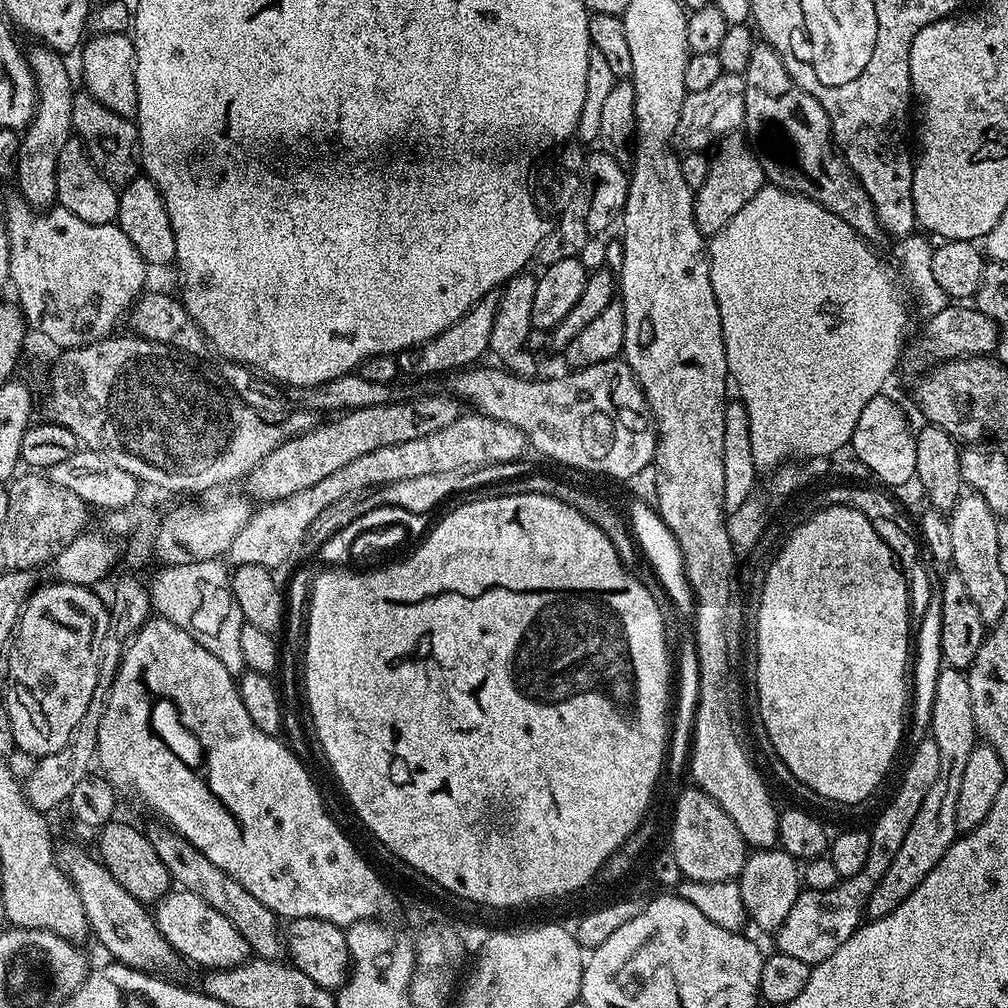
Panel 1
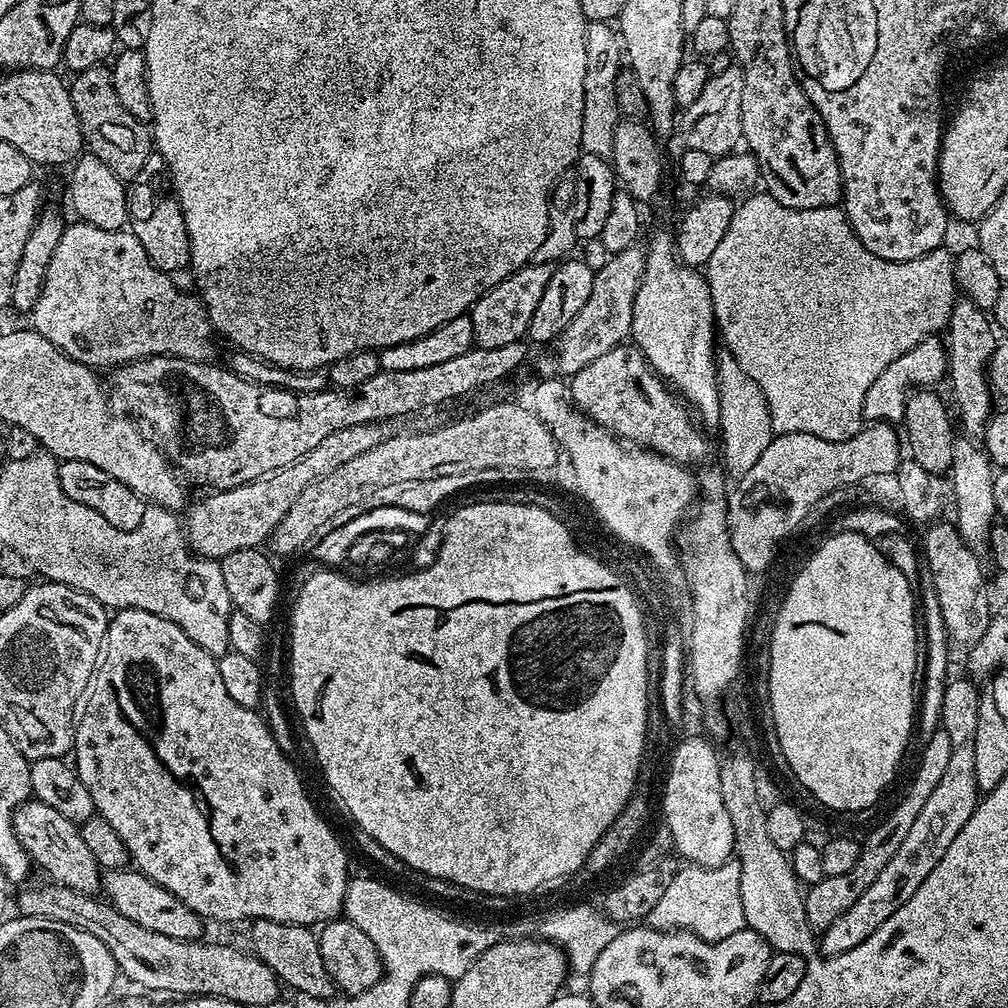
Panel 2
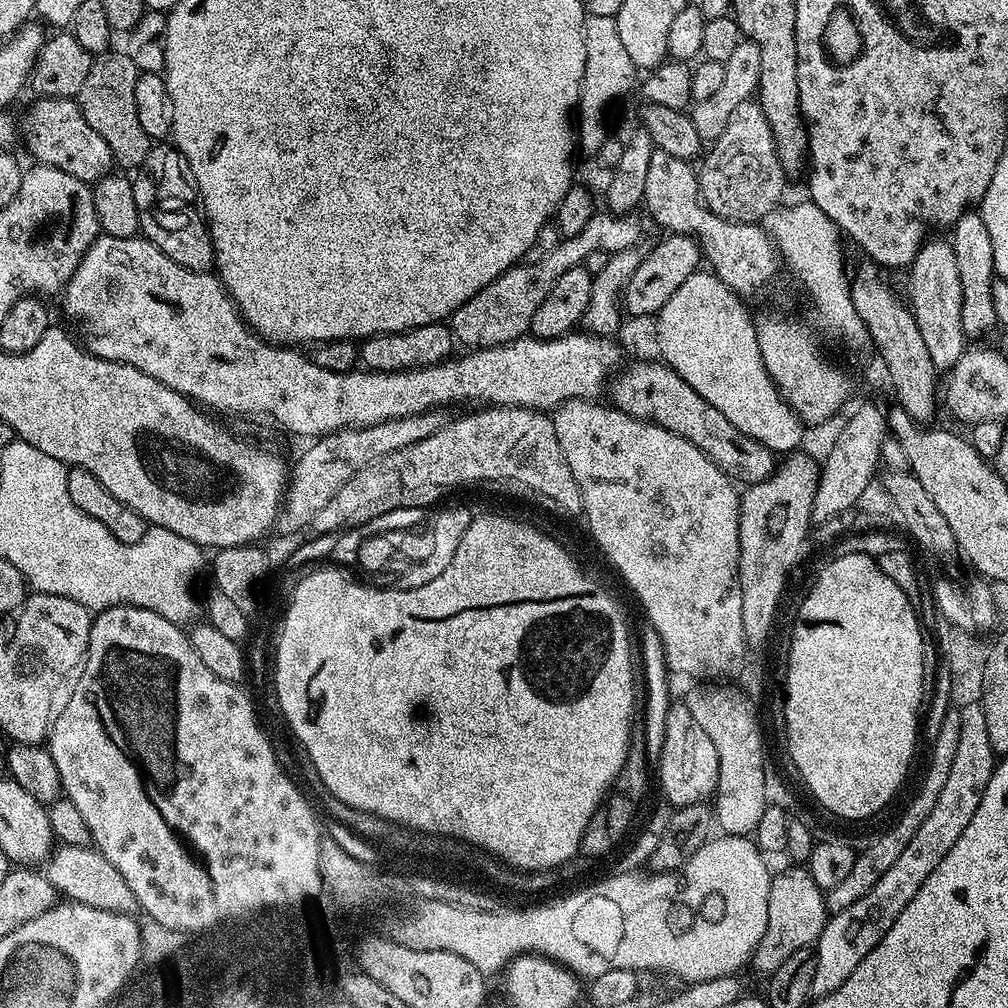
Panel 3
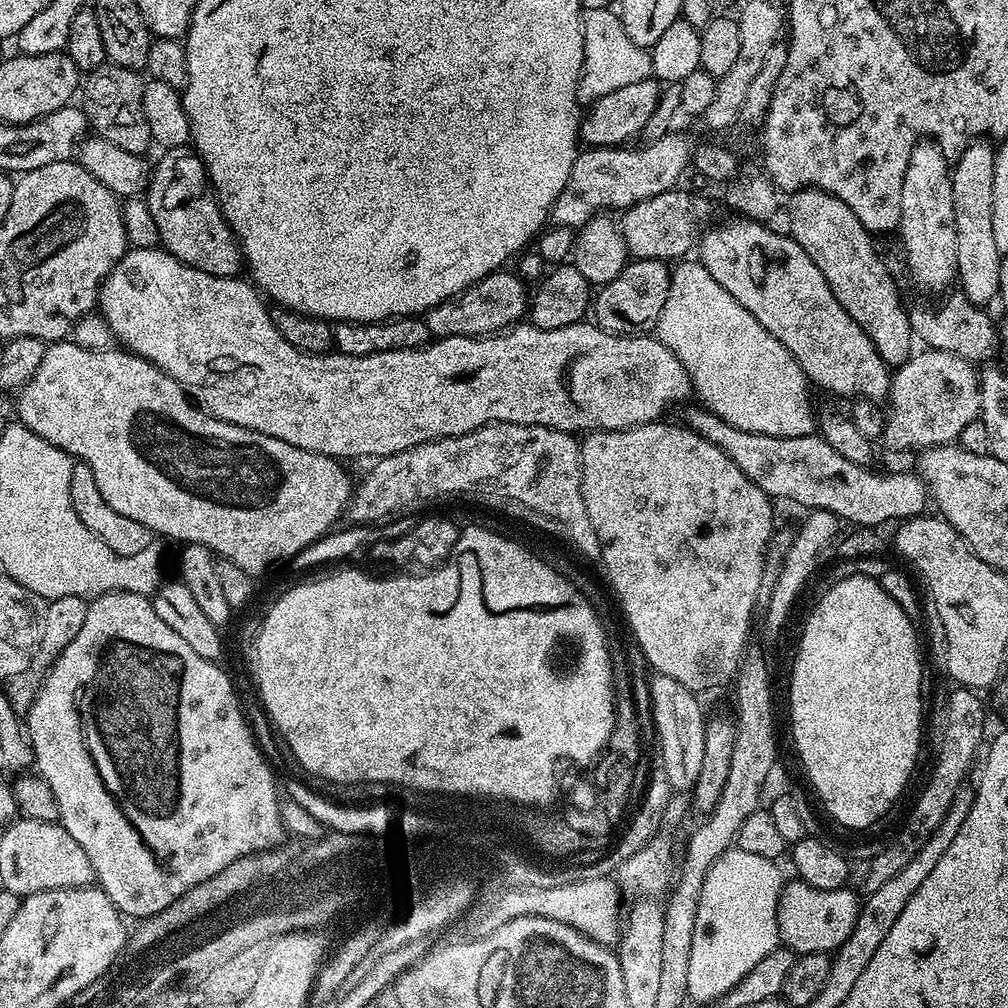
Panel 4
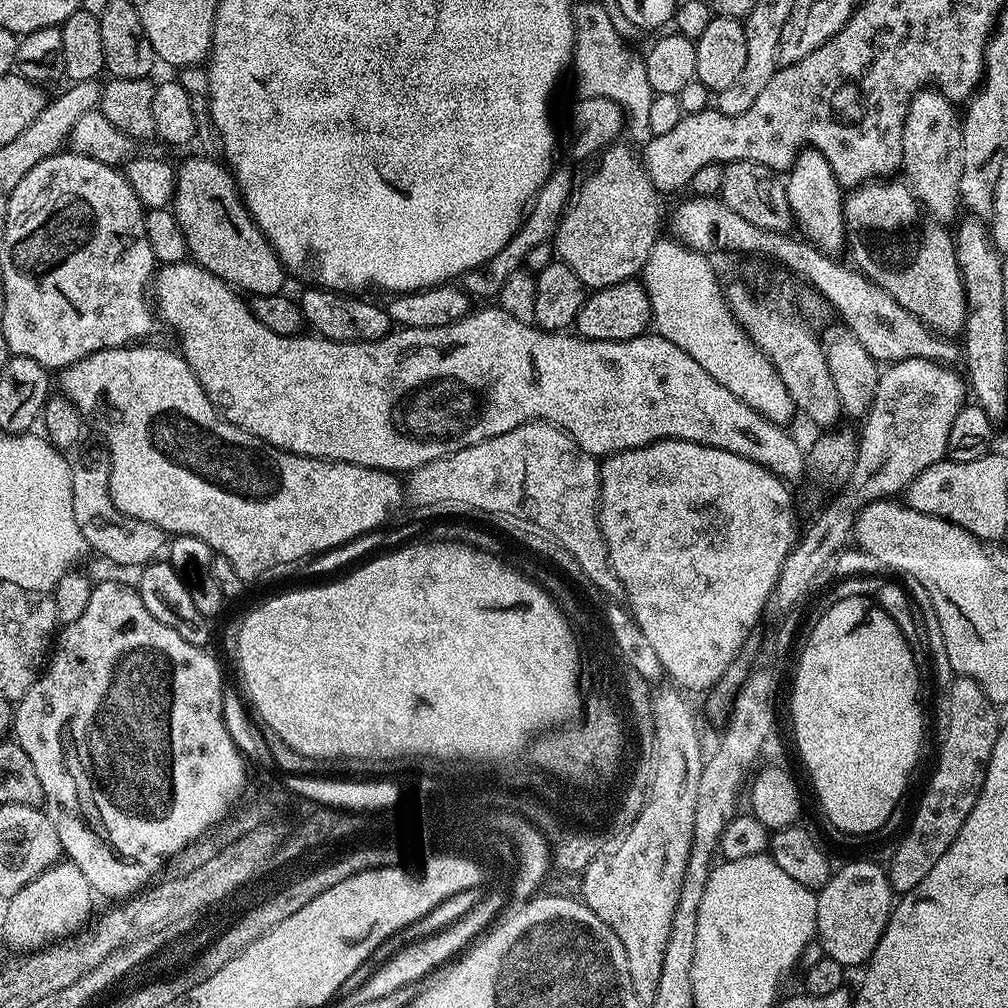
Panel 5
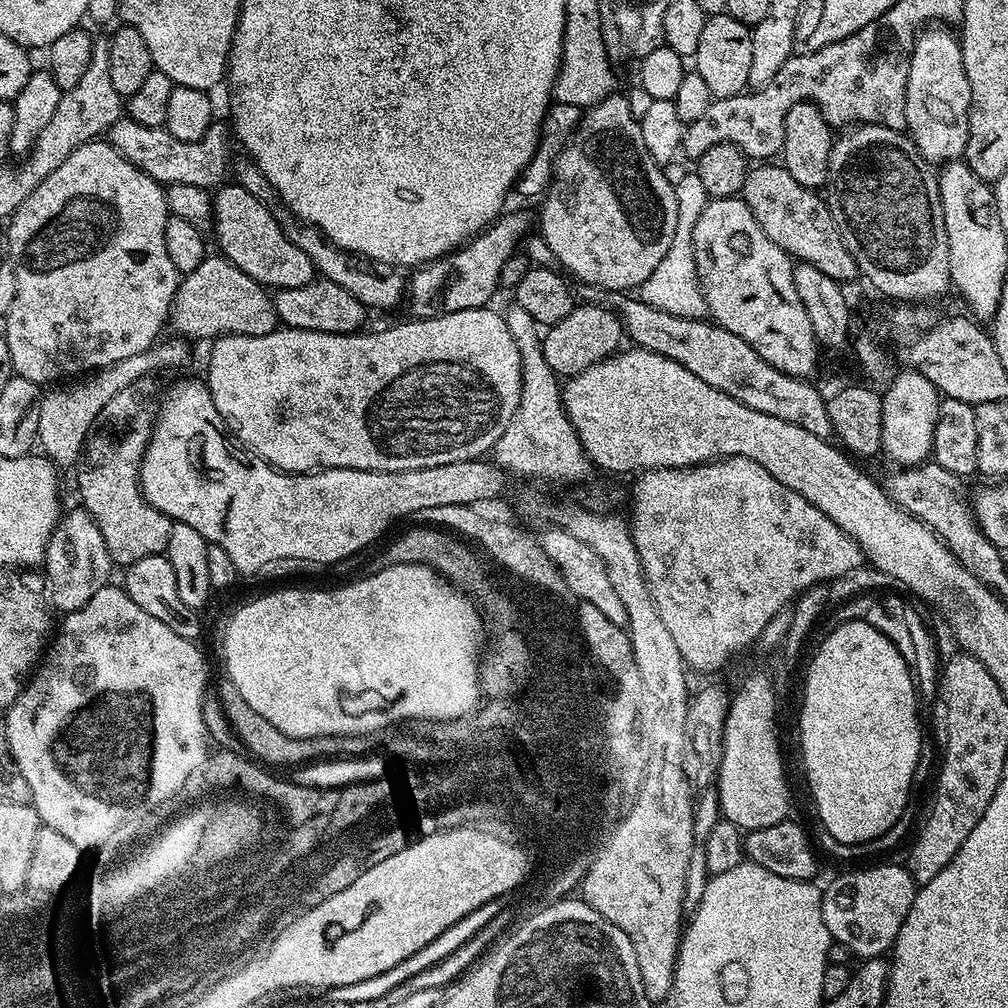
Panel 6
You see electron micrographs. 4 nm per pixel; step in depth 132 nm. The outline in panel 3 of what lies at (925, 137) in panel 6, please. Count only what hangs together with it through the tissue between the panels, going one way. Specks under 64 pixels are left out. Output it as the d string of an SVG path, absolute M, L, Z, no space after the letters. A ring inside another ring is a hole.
M925 239L906 275L906 300L912 317L918 322L918 334L922 334L926 350L930 350L930 362L934 362L937 373L946 374L966 350L966 337L962 330L962 281L958 278L958 258L954 258L951 243L947 239Z

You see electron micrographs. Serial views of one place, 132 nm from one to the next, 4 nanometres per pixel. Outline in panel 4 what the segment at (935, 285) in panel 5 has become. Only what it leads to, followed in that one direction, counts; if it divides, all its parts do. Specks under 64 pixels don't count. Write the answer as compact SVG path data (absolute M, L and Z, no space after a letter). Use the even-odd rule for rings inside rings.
M952 290L943 297L945 298L941 304L936 304L931 308L928 304L920 304L917 308L914 306L908 308L908 317L912 323L913 333L917 337L920 336L925 340L927 347L929 349L938 352L949 352L954 354L958 358L963 360L971 360L973 362L988 362L993 359L992 356L996 352L996 347L1002 344L1000 333L998 331L997 321L992 321L990 317L987 316L985 309L978 304L972 304L970 298L966 298L964 293L959 290Z

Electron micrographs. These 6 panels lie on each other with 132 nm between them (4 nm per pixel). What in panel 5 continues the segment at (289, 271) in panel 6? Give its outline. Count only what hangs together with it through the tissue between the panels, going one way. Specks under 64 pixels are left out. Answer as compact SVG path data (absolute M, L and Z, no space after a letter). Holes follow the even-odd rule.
M192 156L176 168L176 190L170 207L186 238L188 256L201 268L249 297L281 295L285 291L284 263L252 221L231 171L217 160Z

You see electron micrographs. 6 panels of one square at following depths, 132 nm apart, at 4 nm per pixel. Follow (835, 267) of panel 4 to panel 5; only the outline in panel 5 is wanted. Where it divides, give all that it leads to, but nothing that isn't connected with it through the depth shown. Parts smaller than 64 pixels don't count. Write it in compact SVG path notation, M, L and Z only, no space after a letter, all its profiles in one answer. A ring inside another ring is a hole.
M801 148L792 167L786 173L786 196L795 227L804 231L803 239L825 254L836 254L845 247L844 238L844 197L840 183L830 170L830 162L822 158L817 148Z

